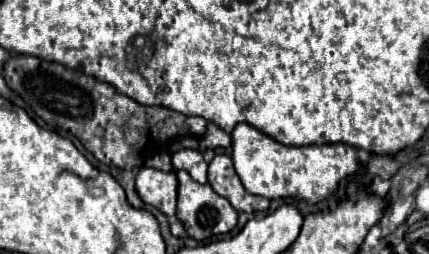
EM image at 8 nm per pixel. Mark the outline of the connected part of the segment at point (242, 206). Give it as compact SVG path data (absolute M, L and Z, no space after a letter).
M216 155L208 167L208 183L216 193L226 197L236 211L244 213L254 213L254 211L266 211L270 201L266 197L250 195L240 177L234 171L232 159L228 155Z

